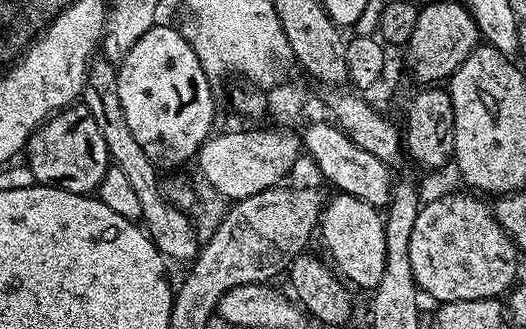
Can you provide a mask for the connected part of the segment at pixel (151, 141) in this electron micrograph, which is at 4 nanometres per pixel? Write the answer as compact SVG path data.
M155 25L152 29L148 29L148 33L144 33L144 37L140 37L136 41L136 45L132 45L132 49L128 49L128 57L124 57L122 62L117 64L118 88L120 89L120 105L124 105L124 118L128 121L128 129L132 129L132 137L136 137L136 142L140 145L140 149L144 149L144 153L148 153L148 157L154 163L155 167L165 169L165 167L174 167L170 169L178 169L181 163L186 163L195 158L199 147L210 138L214 123L214 95L210 92L212 80L204 73L204 69L200 65L200 61L196 57L196 53L192 49L192 45L186 40L186 36L182 34L177 26L162 27Z

